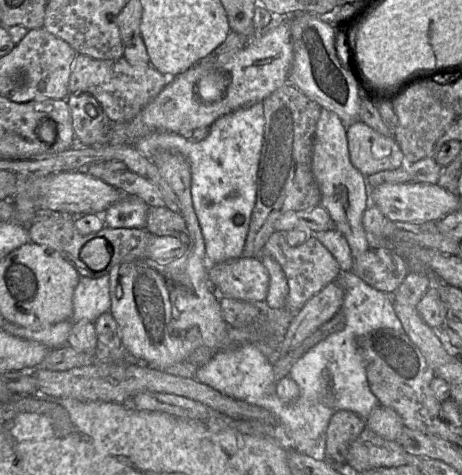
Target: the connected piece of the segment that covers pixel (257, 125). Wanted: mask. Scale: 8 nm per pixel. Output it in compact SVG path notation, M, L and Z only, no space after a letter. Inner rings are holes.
M258 102L253 105L237 109L229 114L226 114L218 118L210 126L210 132L208 136L201 142L193 143L186 137L176 134L176 133L159 133L141 143L141 149L140 149L141 155L149 160L151 160L161 150L174 150L180 153L182 156L184 156L185 159L188 161L189 166L190 166L190 171L191 171L192 205L193 205L194 212L197 216L199 226L201 228L201 233L205 242L205 253L206 253L207 265L214 265L214 264L222 263L231 259L236 259L236 258L241 257L243 254L245 241L246 241L247 234L249 231L251 214L252 214L252 211L256 202L257 171L258 171L260 155L261 155L263 139L264 139L264 127L265 127L265 118L264 118L263 102ZM237 214L242 215L244 218L242 224L240 225L236 225L233 220L234 216Z

